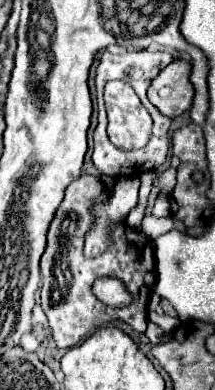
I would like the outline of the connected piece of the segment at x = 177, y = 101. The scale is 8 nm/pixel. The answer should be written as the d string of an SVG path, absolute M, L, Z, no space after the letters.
M177 59L159 71L147 91L149 101L169 119L179 117L191 107L193 85L189 83L189 71L191 63Z

